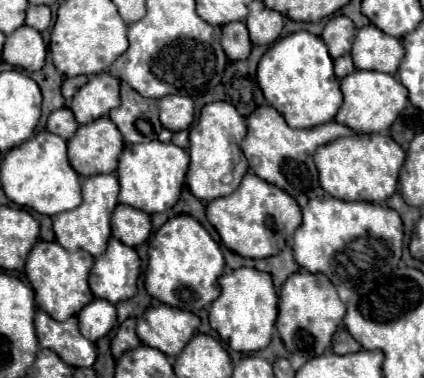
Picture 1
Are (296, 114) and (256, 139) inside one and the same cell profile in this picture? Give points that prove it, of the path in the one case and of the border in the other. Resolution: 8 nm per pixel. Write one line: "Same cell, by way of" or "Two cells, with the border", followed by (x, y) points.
Two cells, with the border (267, 104), (272, 105), (284, 117), (288, 125), (294, 129), (309, 129), (310, 127), (317, 127), (334, 120)

